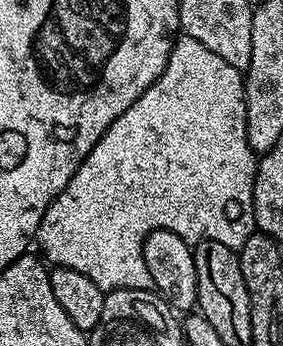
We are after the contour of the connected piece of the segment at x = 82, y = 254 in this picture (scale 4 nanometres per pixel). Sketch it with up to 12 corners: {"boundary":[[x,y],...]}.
{"boundary":[[173,42],[35,242],[105,293],[257,230],[244,80]]}

